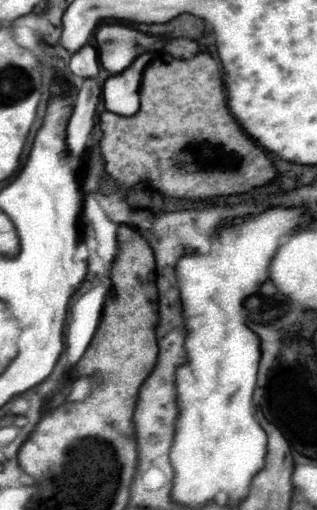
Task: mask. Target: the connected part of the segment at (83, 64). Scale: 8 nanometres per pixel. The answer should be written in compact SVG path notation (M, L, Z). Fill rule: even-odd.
M86 44L78 52L74 52L68 68L76 76L84 76L84 78L98 76L100 68L98 68L98 52L96 52L96 48L92 44Z

